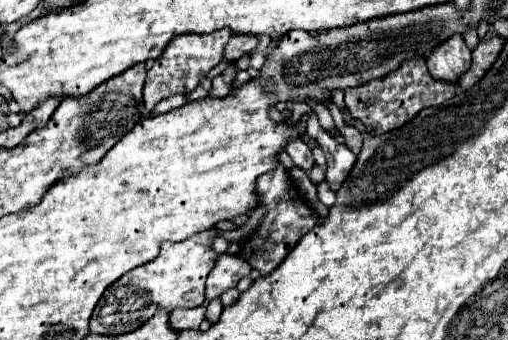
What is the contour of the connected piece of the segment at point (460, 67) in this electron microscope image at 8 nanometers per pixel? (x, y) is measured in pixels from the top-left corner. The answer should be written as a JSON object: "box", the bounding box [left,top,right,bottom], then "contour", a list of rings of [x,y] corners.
{"box":[427,37,471,83],"contour":[[[451,37],[427,57],[427,67],[437,81],[457,83],[471,67],[471,49],[465,45],[463,37]]]}

